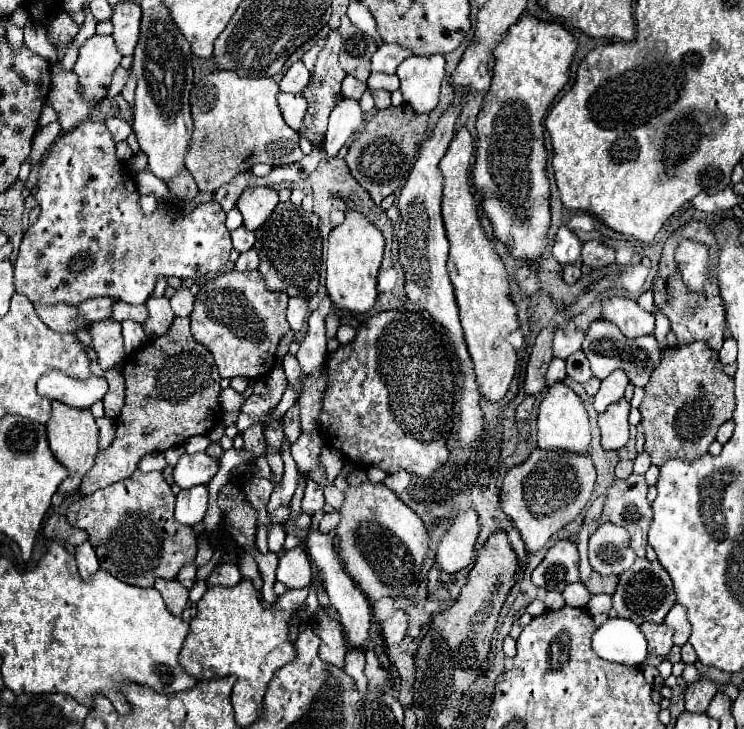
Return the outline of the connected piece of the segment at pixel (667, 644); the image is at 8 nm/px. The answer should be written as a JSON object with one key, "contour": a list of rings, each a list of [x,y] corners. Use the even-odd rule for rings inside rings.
{"contour":[[[643,622],[641,624],[641,632],[647,638],[647,650],[649,650],[649,654],[657,654],[657,656],[669,654],[671,646],[673,646],[673,628],[665,626],[665,624]]]}

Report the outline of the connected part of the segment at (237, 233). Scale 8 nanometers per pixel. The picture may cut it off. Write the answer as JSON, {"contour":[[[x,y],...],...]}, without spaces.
{"contour":[[[239,226],[237,230],[233,230],[231,238],[233,238],[233,248],[239,252],[245,252],[245,250],[253,248],[253,244],[255,244],[255,234],[249,232],[245,226]]]}

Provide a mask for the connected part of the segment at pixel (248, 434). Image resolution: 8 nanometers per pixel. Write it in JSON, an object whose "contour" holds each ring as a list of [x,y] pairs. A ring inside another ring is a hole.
{"contour":[[[257,422],[251,428],[247,428],[243,434],[245,450],[255,456],[265,456],[265,436],[263,436],[263,424]]]}

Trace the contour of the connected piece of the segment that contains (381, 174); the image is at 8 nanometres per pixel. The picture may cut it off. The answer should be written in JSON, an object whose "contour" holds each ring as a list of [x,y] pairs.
{"contour":[[[409,104],[401,106],[389,106],[385,110],[379,110],[363,128],[363,132],[353,140],[345,162],[353,174],[353,178],[369,192],[371,200],[375,204],[381,204],[381,200],[389,194],[393,194],[397,188],[401,188],[409,176],[409,170],[413,168],[413,162],[417,160],[419,146],[427,138],[427,116],[417,114]]]}

